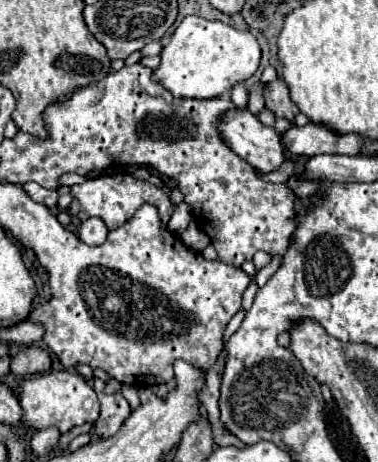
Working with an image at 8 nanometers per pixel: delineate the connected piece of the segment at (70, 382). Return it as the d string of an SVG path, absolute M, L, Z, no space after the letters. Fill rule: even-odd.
M55 370L49 374L35 374L31 378L23 378L19 382L17 398L21 398L21 408L23 408L21 422L31 430L43 430L49 426L57 426L61 434L67 434L73 426L95 422L99 416L97 394L87 384L87 380L77 372ZM87 398L89 398L89 406L87 406Z

